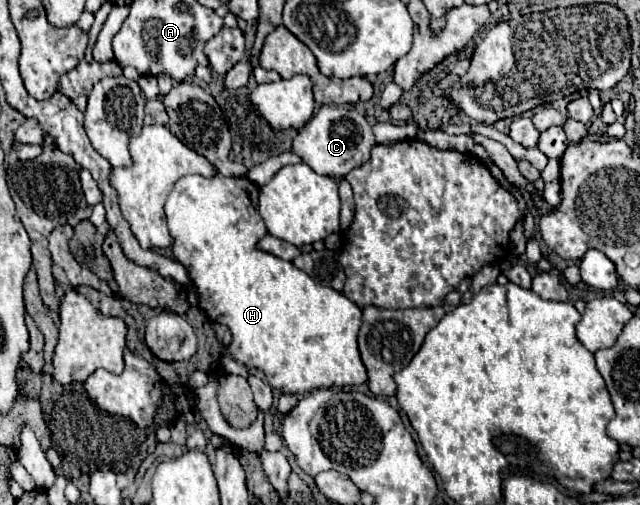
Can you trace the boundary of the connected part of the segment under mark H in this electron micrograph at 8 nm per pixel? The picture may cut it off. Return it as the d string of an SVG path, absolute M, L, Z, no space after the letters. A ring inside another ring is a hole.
M184 176L180 178L170 196L168 196L168 202L166 202L166 218L168 218L168 228L170 228L170 234L174 236L174 258L178 262L182 262L186 268L188 268L188 274L198 290L198 300L200 300L200 308L206 312L208 318L216 320L216 322L222 322L222 324L228 324L230 332L232 332L232 342L230 342L230 354L234 360L246 364L248 368L258 368L264 372L268 384L284 394L306 394L306 392L312 392L312 390L318 390L318 388L332 388L332 386L358 386L358 384L364 384L368 380L368 374L366 374L366 368L360 360L360 352L358 352L358 330L360 330L360 324L362 324L362 310L352 302L348 300L346 296L342 296L342 292L334 290L334 288L328 288L328 286L318 286L306 272L298 270L292 262L286 262L278 256L272 256L268 252L262 252L262 250L256 250L256 242L258 238L262 238L266 234L266 226L258 214L258 210L252 206L252 200L248 196L248 190L244 190L244 184L250 184L246 178L228 178L228 176L214 176L214 178L204 178L204 176Z

